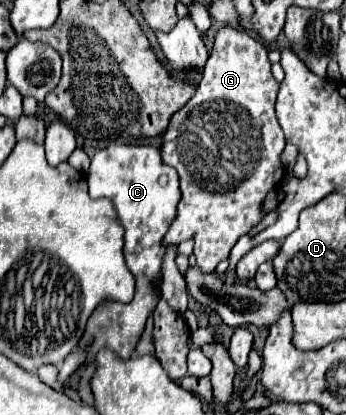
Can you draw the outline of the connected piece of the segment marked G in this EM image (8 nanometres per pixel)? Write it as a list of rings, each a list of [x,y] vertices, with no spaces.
[[[223,27],[215,37],[213,51],[210,51],[203,69],[203,79],[195,95],[181,111],[177,111],[177,115],[171,117],[169,127],[163,133],[163,161],[175,167],[181,179],[181,201],[177,207],[177,217],[165,233],[163,245],[175,245],[179,241],[193,239],[193,253],[201,271],[213,273],[215,267],[229,257],[231,245],[235,245],[241,235],[247,235],[251,227],[263,219],[261,201],[265,195],[285,179],[285,167],[281,163],[285,137],[279,121],[275,119],[277,91],[279,83],[271,75],[271,63],[267,59],[265,45],[243,29]]]

